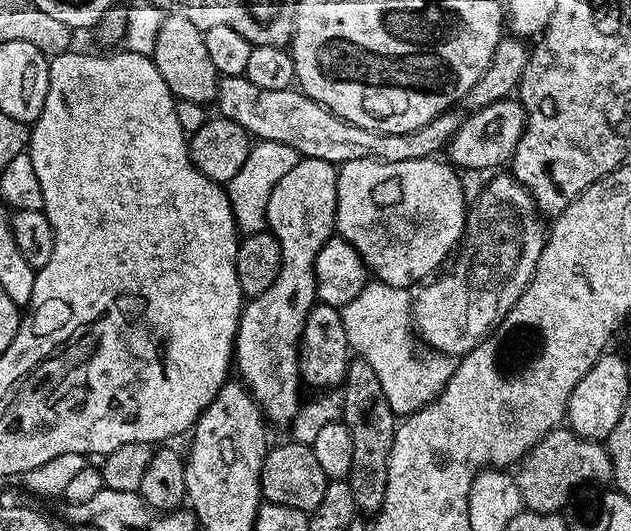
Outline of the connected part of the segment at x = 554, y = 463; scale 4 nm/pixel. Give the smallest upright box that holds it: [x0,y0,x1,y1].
[515,426,613,513]

